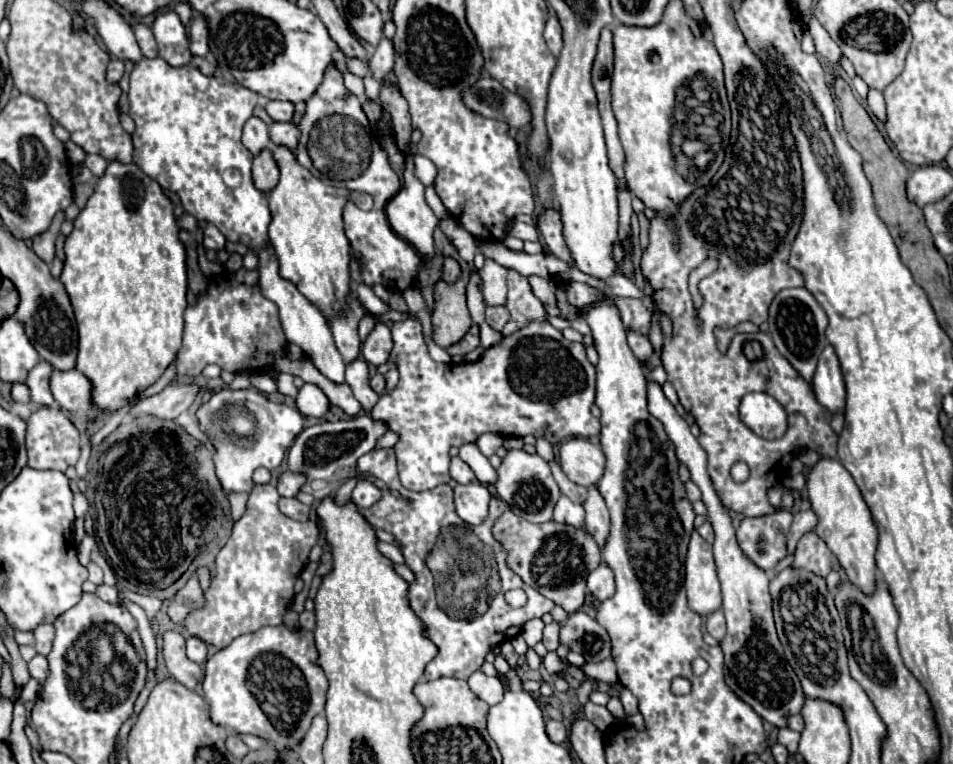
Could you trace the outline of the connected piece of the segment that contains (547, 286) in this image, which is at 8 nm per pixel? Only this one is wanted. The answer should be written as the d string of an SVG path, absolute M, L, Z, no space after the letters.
M528 276L528 282L532 286L532 294L536 294L536 298L544 304L544 308L548 310L550 316L558 316L558 306L556 306L556 296L554 296L554 284L546 278L540 276Z

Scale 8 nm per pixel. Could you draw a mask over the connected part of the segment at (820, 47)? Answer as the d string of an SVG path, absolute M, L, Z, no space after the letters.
M816 18L810 20L808 30L810 30L812 38L814 38L816 54L818 54L820 58L828 60L830 64L838 66L838 64L840 64L840 58L842 58L842 50L840 50L840 46L838 46L830 36L828 36L828 32L826 32L818 22L816 22Z

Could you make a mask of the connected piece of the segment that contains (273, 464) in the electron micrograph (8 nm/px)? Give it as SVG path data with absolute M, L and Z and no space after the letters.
M232 390L216 392L206 404L202 404L198 408L198 414L196 414L198 420L200 420L202 432L210 438L210 442L214 446L212 460L214 460L214 466L216 466L216 476L218 476L218 480L222 484L222 490L226 494L232 494L232 492L250 494L252 488L254 488L252 472L260 466L264 466L268 470L280 468L286 450L296 440L296 436L304 430L304 420L302 420L302 414L298 412L298 408L292 408L292 406L286 406L286 404L274 404L274 402L266 400L262 394L252 392L252 390L244 390L240 396L244 398L242 408L248 410L246 416L250 420L254 420L254 430L252 430L250 436L226 434L226 426L222 426L222 424L218 426L212 420L212 416L220 418L222 410L228 414L234 408L234 392Z

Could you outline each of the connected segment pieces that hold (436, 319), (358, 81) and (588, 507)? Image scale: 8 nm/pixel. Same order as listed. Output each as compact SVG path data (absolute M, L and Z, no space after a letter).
M454 254L452 258L456 258L462 264L462 278L454 284L438 280L434 284L434 312L432 312L432 324L434 324L434 342L440 348L450 348L452 344L460 342L462 336L470 330L470 312L466 306L466 286L468 286L468 270L466 264Z
M346 74L344 76L344 86L350 90L350 94L364 100L364 82L362 82L362 78L358 78L354 74Z
M588 486L588 498L584 502L584 510L586 510L586 530L596 538L596 544L602 546L610 530L610 516L606 502L596 486Z

